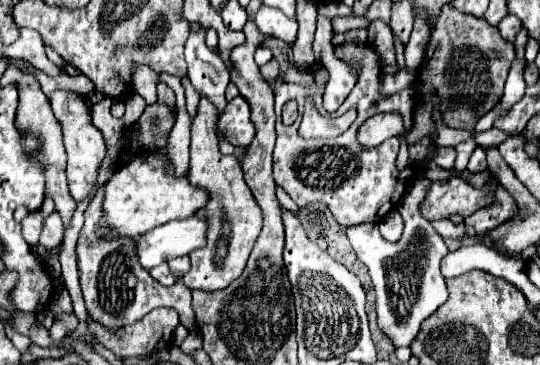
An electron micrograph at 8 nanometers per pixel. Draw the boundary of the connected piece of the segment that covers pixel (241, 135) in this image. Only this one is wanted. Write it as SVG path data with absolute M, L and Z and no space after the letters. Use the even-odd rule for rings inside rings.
M242 95L234 97L228 103L226 117L218 119L218 127L222 129L226 139L230 139L228 137L230 133L234 133L234 137L236 137L234 141L238 141L238 145L246 145L246 147L250 145L250 141L256 135L256 127L254 127L252 119L250 119L250 105ZM226 129L230 129L230 133L226 133Z

